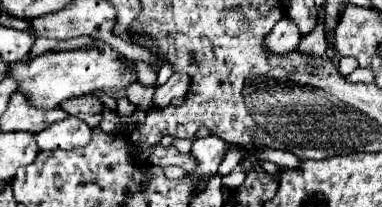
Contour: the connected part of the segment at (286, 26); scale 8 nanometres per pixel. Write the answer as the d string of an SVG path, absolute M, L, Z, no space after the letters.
M282 18L272 28L268 38L264 38L264 48L272 54L292 54L298 50L298 44L300 44L300 32L288 18Z

